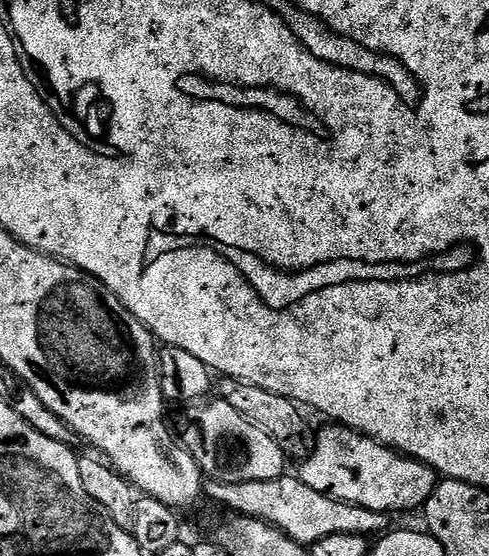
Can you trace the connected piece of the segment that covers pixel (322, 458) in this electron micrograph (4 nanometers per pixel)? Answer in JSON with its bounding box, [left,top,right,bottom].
[300,425,440,513]

